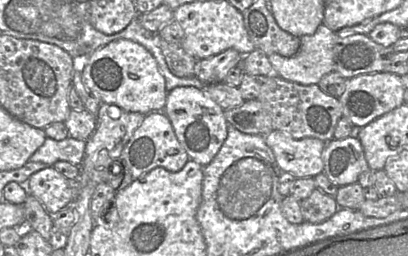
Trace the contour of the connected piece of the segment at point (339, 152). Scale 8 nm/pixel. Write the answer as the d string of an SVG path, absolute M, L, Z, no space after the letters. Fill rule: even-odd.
M351 136L344 139L333 138L327 142L322 153L322 160L323 174L338 187L357 182L359 175L369 169L360 140Z

